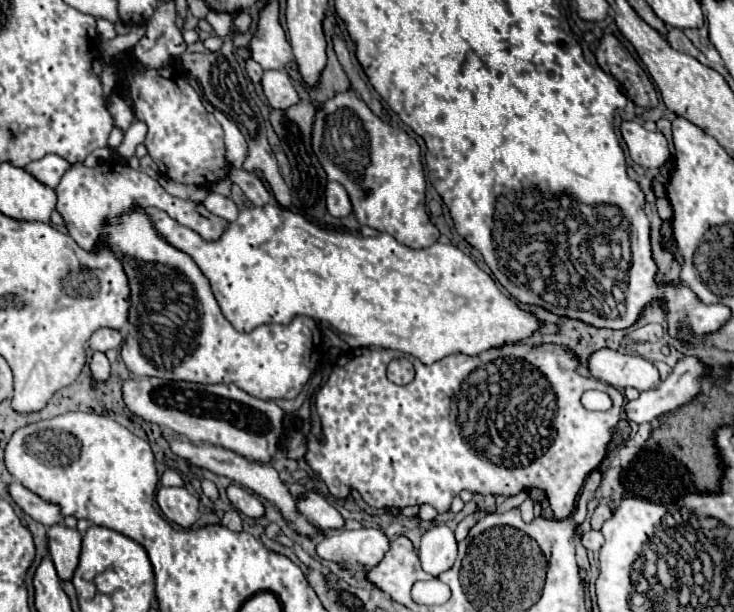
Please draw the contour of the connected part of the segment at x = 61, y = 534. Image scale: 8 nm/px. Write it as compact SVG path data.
M63 523L49 527L49 555L55 563L55 569L61 581L69 581L79 565L81 553L81 535L77 529L69 529Z

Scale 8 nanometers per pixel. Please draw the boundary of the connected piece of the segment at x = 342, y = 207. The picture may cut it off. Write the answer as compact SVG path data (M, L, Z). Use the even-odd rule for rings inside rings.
M327 183L325 203L327 203L327 211L333 217L347 217L353 211L351 201L349 201L349 195L345 193L345 189L339 183Z

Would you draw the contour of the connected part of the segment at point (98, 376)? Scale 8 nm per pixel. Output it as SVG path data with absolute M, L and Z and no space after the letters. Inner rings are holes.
M99 351L93 353L89 367L91 367L91 381L93 381L95 387L101 385L101 381L107 381L109 375L111 375L111 367L109 367L105 353L99 353Z

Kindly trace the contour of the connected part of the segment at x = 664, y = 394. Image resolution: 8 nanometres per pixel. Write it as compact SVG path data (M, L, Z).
M683 357L673 373L661 381L655 389L649 389L649 391L641 391L639 397L635 401L627 401L625 403L625 413L627 413L627 419L633 421L633 423L651 423L655 421L659 415L663 413L669 413L681 405L687 405L693 397L697 397L701 391L703 391L703 383L701 383L701 377L709 373L709 369L695 357Z

